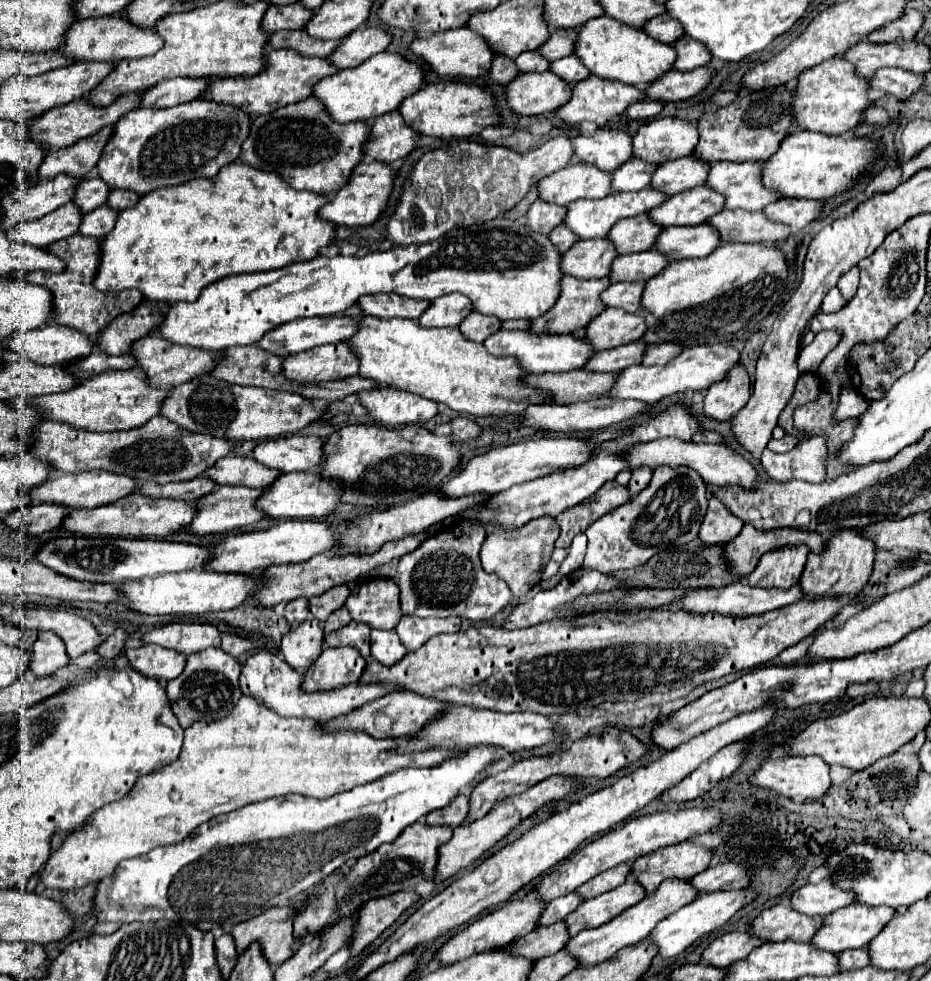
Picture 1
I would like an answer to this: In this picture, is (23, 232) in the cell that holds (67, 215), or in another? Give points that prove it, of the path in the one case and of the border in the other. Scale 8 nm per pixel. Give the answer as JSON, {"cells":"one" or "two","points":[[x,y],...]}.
{"cells":"one","points":[[49,235]]}

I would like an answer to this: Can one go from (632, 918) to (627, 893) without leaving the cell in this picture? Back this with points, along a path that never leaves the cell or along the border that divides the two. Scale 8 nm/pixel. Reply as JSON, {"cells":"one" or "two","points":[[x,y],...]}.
{"cells":"two","points":[[572,938],[585,929],[594,929],[595,927],[602,927],[605,923],[610,923],[617,915],[642,901],[646,894]]}

